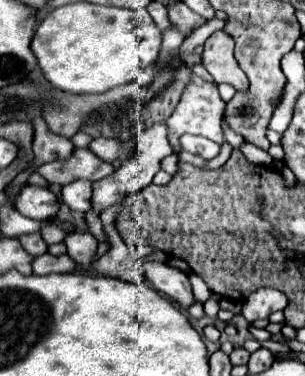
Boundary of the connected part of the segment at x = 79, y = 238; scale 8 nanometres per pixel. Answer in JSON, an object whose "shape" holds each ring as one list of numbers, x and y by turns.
{"shape":[[68,233,68,237,64,239,66,247,68,247,68,255,80,263,80,265,90,265,92,259,96,257,96,249,98,249,98,241,94,235,90,233]]}

